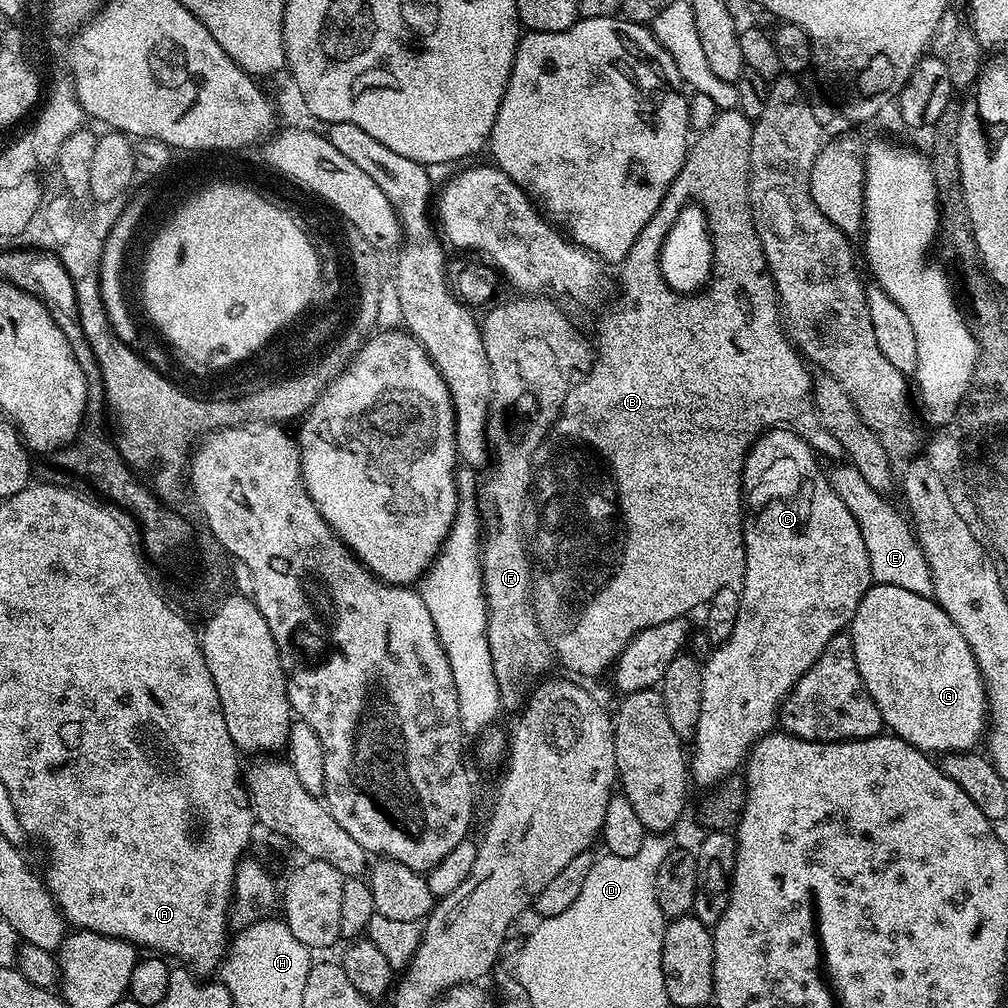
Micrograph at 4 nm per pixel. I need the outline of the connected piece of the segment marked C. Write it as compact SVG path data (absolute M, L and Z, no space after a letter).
M773 428L772 431L765 432L757 439L756 443L748 450L744 460L744 494L746 497L746 512L750 517L750 534L744 537L744 553L746 554L746 566L744 567L744 579L740 593L740 609L738 610L738 622L734 622L734 634L724 644L715 645L711 649L712 657L703 661L704 677L702 678L702 710L696 719L696 730L691 737L690 743L690 776L696 780L705 790L711 790L720 783L721 780L728 779L737 771L736 767L743 765L747 761L749 752L759 740L768 735L777 727L780 715L780 706L785 698L788 697L792 687L808 670L818 662L822 650L830 642L830 638L841 635L851 625L854 614L858 610L858 602L866 594L866 590L871 588L874 581L870 568L870 557L866 552L866 545L862 540L862 532L858 528L854 515L842 502L842 498L835 493L832 488L832 481L820 469L820 464L816 461L816 456L812 453L811 443L801 437L791 428Z

